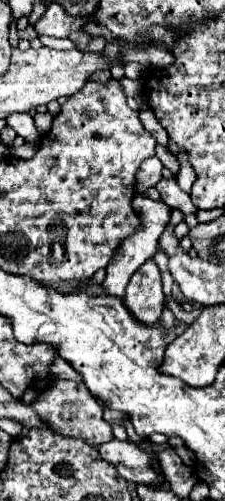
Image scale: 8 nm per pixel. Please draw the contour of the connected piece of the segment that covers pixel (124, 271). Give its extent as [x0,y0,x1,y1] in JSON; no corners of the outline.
[103,193,171,298]

